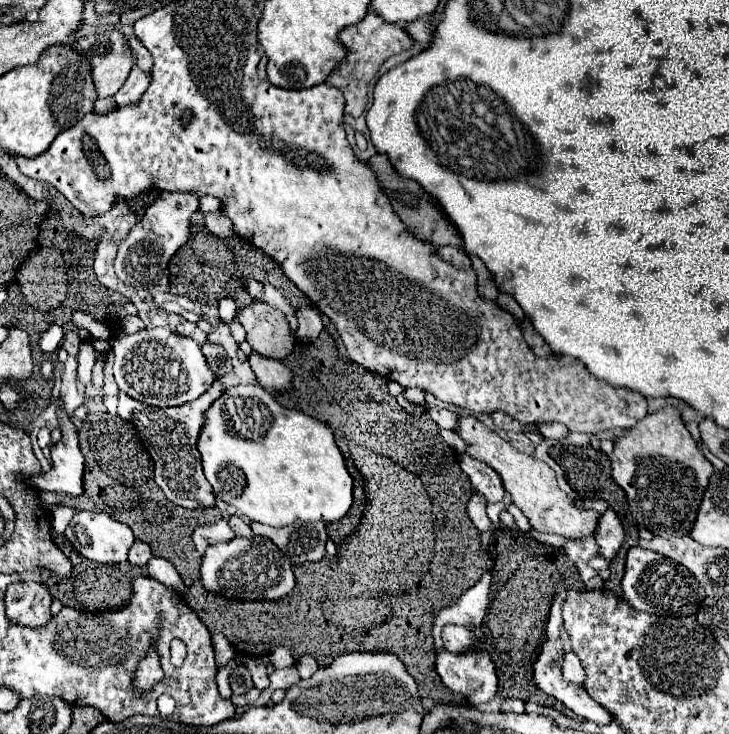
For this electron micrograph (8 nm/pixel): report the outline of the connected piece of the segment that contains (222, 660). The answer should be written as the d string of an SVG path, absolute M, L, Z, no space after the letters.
M217 633L211 639L213 639L213 649L215 649L215 661L217 661L219 669L223 669L229 661L233 661L237 657L237 651L229 645L229 641L225 639L223 633Z

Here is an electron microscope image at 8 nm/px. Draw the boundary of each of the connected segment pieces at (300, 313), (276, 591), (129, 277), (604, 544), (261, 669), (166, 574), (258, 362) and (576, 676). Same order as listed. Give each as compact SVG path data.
M301 307L301 309L297 309L297 319L299 319L297 339L313 341L319 335L319 331L323 329L321 313L315 307Z
M235 537L227 543L209 545L201 557L201 585L225 599L259 601L281 599L295 587L291 561L265 537Z
M163 191L161 197L147 209L141 221L131 229L127 239L121 243L115 259L117 277L135 287L147 289L149 293L169 291L169 271L167 263L175 251L189 239L189 217L199 207L199 195L193 193L169 193Z
M607 509L599 517L599 527L595 533L595 541L601 547L601 557L611 561L619 551L619 547L623 545L623 539L625 539L625 531L619 517L615 515L613 509Z
M248 656L244 660L243 665L251 672L252 680L256 688L262 691L269 686L270 680L266 665L259 657Z
M151 557L147 563L147 573L149 577L161 581L165 587L171 587L173 591L185 593L185 585L181 585L181 577L177 577L177 571L173 565L161 557Z
M251 351L249 365L251 365L259 385L263 385L265 389L285 389L285 385L289 385L291 373L281 361L259 355L257 351Z
M565 653L565 663L563 663L563 677L569 681L569 683L575 683L575 685L583 685L585 681L585 671L577 659L575 653Z

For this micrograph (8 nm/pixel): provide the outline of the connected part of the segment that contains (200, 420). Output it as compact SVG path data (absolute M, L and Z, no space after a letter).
M215 381L211 389L201 395L197 401L191 401L189 405L169 407L169 409L153 409L151 405L143 405L135 399L129 399L129 395L119 395L117 413L123 421L133 421L133 429L141 433L141 441L145 441L145 449L153 453L153 469L157 471L157 485L165 491L165 497L169 501L201 501L197 507L215 505L216 496L213 493L209 481L203 475L201 467L201 455L197 451L197 439L205 425L205 411L211 407L211 403L221 397L225 387Z

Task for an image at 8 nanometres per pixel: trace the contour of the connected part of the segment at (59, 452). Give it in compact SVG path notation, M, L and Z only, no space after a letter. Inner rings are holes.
M71 423L61 425L61 441L51 447L53 455L53 469L47 473L42 473L32 477L24 476L23 482L31 485L37 491L61 491L73 497L83 495L83 453L77 443L77 431Z

